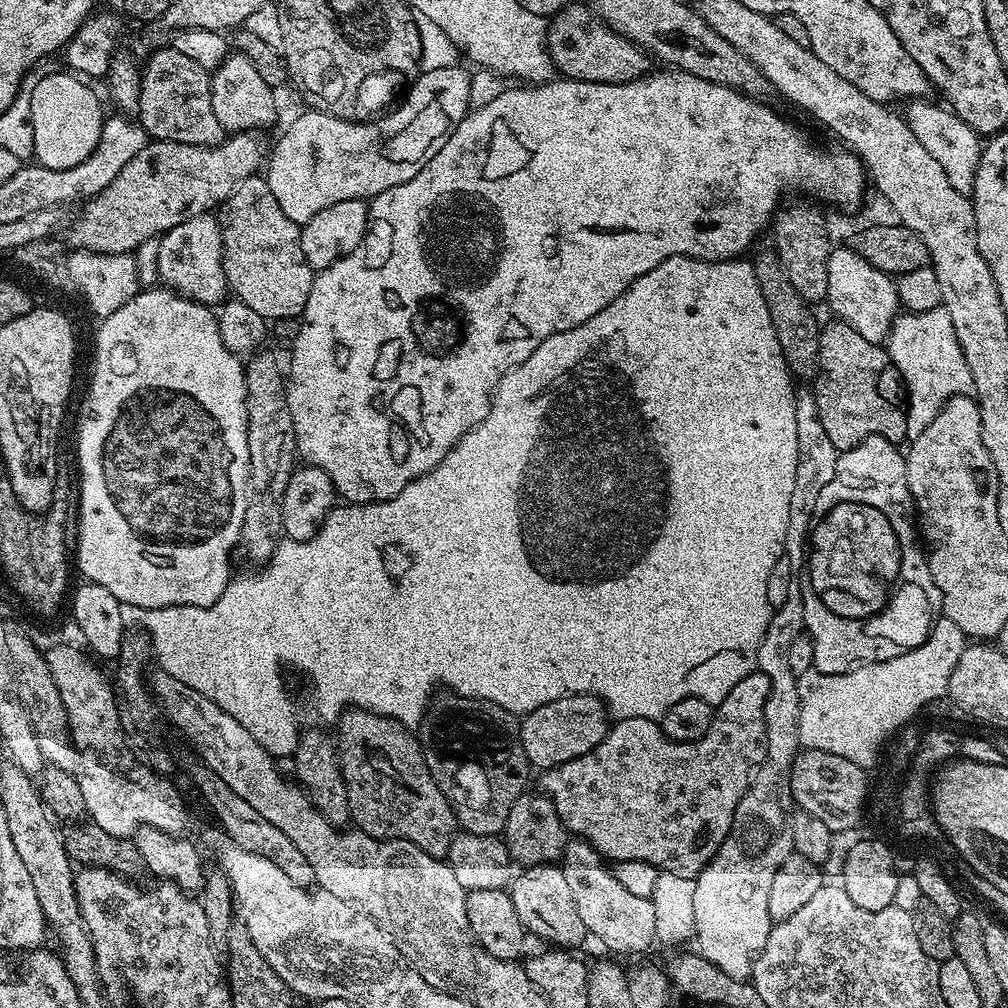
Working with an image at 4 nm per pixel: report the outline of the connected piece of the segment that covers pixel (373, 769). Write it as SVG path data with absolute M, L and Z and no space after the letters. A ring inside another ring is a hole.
M354 707L343 712L338 727L338 759L348 795L351 823L375 840L409 840L414 842L414 846L426 850L426 854L447 857L448 847L458 832L458 821L452 805L448 803L426 766L424 749L421 748L419 739L392 717L379 716L367 712L365 708Z

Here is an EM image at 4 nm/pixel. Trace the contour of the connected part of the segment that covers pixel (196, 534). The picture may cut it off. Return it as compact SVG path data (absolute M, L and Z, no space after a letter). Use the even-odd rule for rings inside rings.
M148 286L136 293L130 302L118 306L114 314L103 317L99 321L100 329L96 332L96 369L92 372L92 385L88 388L88 397L84 400L84 409L80 412L80 437L76 440L76 456L80 459L80 541L74 544L74 560L80 563L80 572L85 581L106 586L114 598L118 598L121 605L132 610L141 608L165 608L166 606L210 606L218 602L220 595L226 590L230 579L228 563L232 560L232 547L240 544L242 518L246 514L246 478L250 466L250 450L248 449L248 407L246 406L246 382L244 381L244 364L237 353L231 352L222 342L220 321L217 313L209 305L199 304L197 300L190 300L178 292L163 286Z

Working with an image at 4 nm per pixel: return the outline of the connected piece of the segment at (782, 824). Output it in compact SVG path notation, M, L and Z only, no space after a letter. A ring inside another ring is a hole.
M793 578L790 582L790 594L786 594L786 602L775 609L772 621L768 624L766 634L762 638L762 646L758 646L757 669L770 678L770 694L766 700L766 742L764 761L756 769L748 789L736 807L732 819L732 828L728 831L727 838L722 842L720 849L706 867L694 877L694 944L699 955L710 962L734 980L748 980L752 975L752 964L758 958L762 946L766 946L766 938L770 934L774 921L768 914L770 902L770 882L774 882L774 874L778 874L778 866L786 862L786 858L793 855L792 829L790 827L789 809L784 809L786 800L786 785L792 772L792 764L802 745L798 734L798 702L797 676L790 670L790 646L794 638L804 632L804 607L802 606L802 590L800 580Z

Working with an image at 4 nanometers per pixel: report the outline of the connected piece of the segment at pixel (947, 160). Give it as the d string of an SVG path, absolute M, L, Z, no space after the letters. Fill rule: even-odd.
M916 98L906 111L906 119L914 130L914 138L930 150L934 162L942 166L942 174L950 178L950 186L958 190L962 195L971 197L974 178L978 174L978 162L982 151L982 140L976 131L970 127L961 116L949 110L947 107L939 108L936 104L931 104L931 99Z

